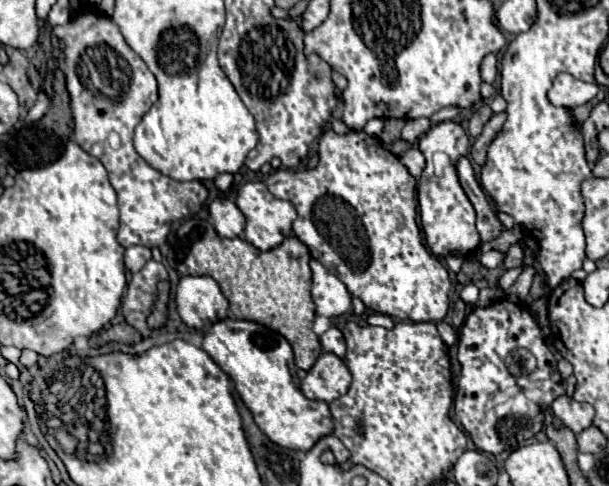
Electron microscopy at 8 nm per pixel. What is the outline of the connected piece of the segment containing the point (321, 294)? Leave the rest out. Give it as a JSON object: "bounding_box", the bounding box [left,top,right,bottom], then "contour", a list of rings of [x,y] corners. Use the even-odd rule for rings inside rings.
{"bounding_box":[310,258,352,316],"contour":[[[316,258],[310,260],[312,268],[312,300],[316,304],[316,314],[320,316],[340,316],[352,308],[352,296],[346,286],[328,272]]]}

